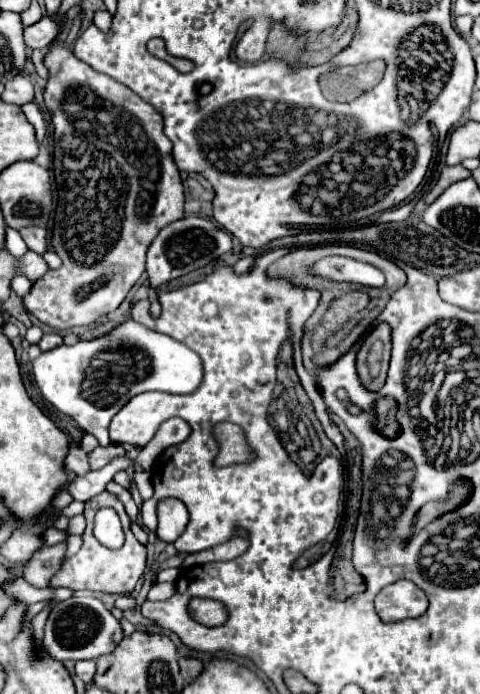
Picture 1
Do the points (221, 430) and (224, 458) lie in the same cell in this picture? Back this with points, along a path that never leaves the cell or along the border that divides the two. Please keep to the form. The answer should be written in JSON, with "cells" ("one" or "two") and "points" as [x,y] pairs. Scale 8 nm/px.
{"cells":"one","points":[[229,443]]}

